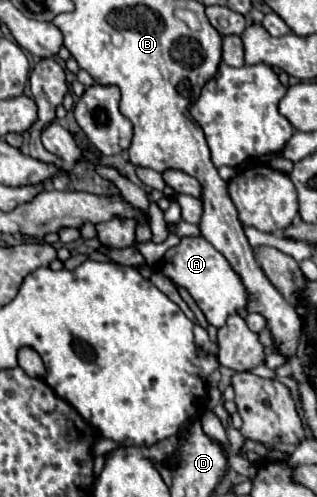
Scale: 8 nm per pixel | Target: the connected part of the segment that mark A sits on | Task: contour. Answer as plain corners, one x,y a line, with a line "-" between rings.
184,236
184,238
180,238
180,244
172,246
164,254
162,272
176,286
184,286
192,294
192,298
196,300
196,304
204,312
206,320
210,324
214,324
216,328
224,326
228,316
238,314
240,308
248,310
250,296
248,296
248,290
244,288
242,278
234,272
230,262
202,236
194,236
194,238

